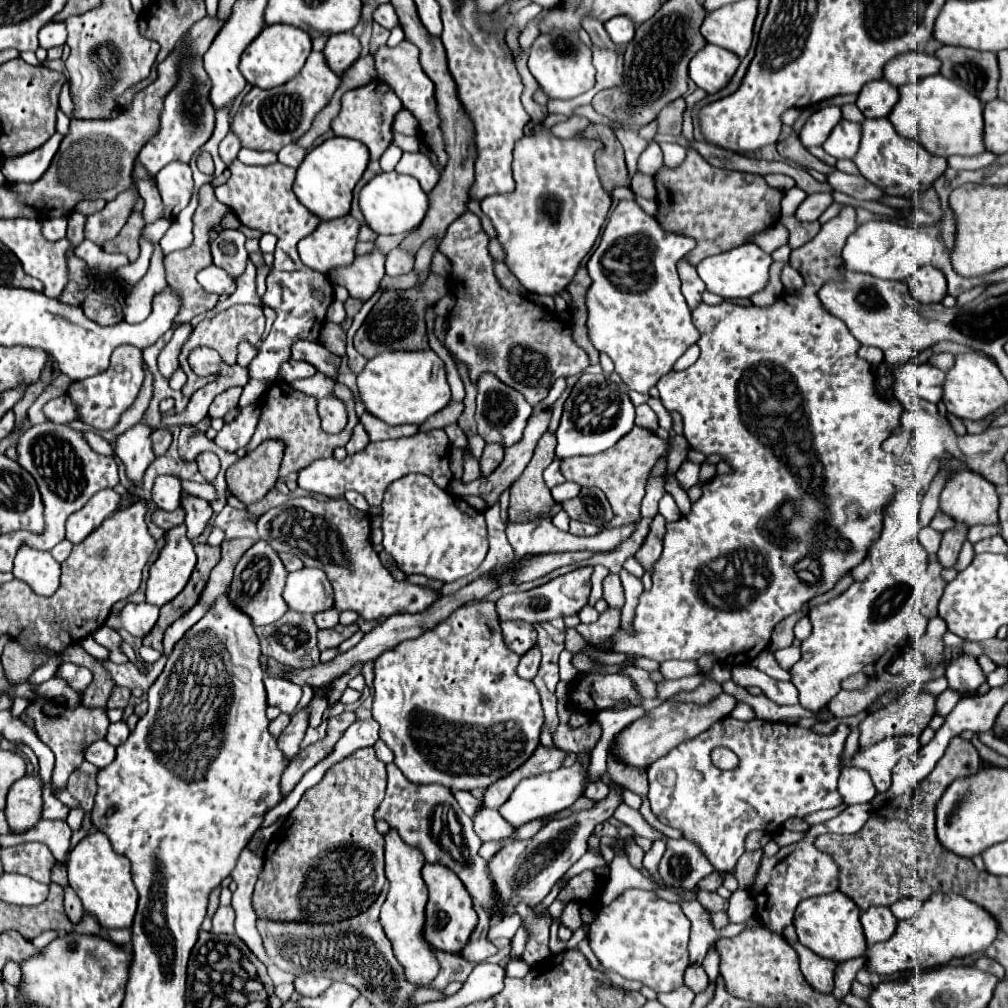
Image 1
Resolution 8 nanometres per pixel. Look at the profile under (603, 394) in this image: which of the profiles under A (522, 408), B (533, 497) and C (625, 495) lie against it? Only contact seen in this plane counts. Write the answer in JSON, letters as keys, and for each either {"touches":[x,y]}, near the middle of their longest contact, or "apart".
{"A":"apart","B":{"touches":[555,445]},"C":{"touches":[602,451]}}

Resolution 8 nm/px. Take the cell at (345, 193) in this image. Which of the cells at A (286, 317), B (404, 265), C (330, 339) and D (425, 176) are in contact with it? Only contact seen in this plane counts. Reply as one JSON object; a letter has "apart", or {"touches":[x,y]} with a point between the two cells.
{"A":{"touches":[300,201]},"B":"apart","C":"apart","D":"apart"}

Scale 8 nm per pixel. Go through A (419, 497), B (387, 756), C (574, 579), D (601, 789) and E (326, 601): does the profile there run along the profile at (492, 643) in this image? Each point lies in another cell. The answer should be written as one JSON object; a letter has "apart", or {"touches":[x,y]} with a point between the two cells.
{"A":"apart","B":{"touches":[388,748]},"C":{"touches":[496,612]},"D":"apart","E":"apart"}

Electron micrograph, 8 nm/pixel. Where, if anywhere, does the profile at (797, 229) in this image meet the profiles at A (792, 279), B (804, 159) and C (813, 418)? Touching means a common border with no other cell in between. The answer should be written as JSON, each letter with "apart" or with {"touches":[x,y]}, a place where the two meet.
{"A":"apart","B":"apart","C":{"touches":[809,240]}}

